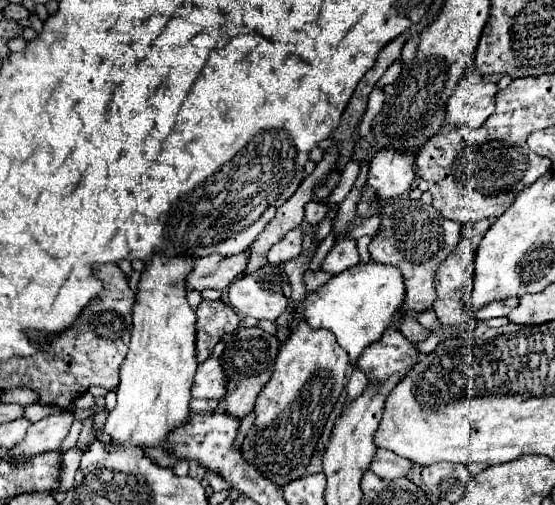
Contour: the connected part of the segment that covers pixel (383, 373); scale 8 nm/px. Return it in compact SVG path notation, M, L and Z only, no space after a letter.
M390 327L378 343L372 343L364 349L356 365L370 379L376 377L378 381L386 381L394 373L404 377L404 373L410 371L416 361L418 351L414 349L414 345L404 339L400 331Z

